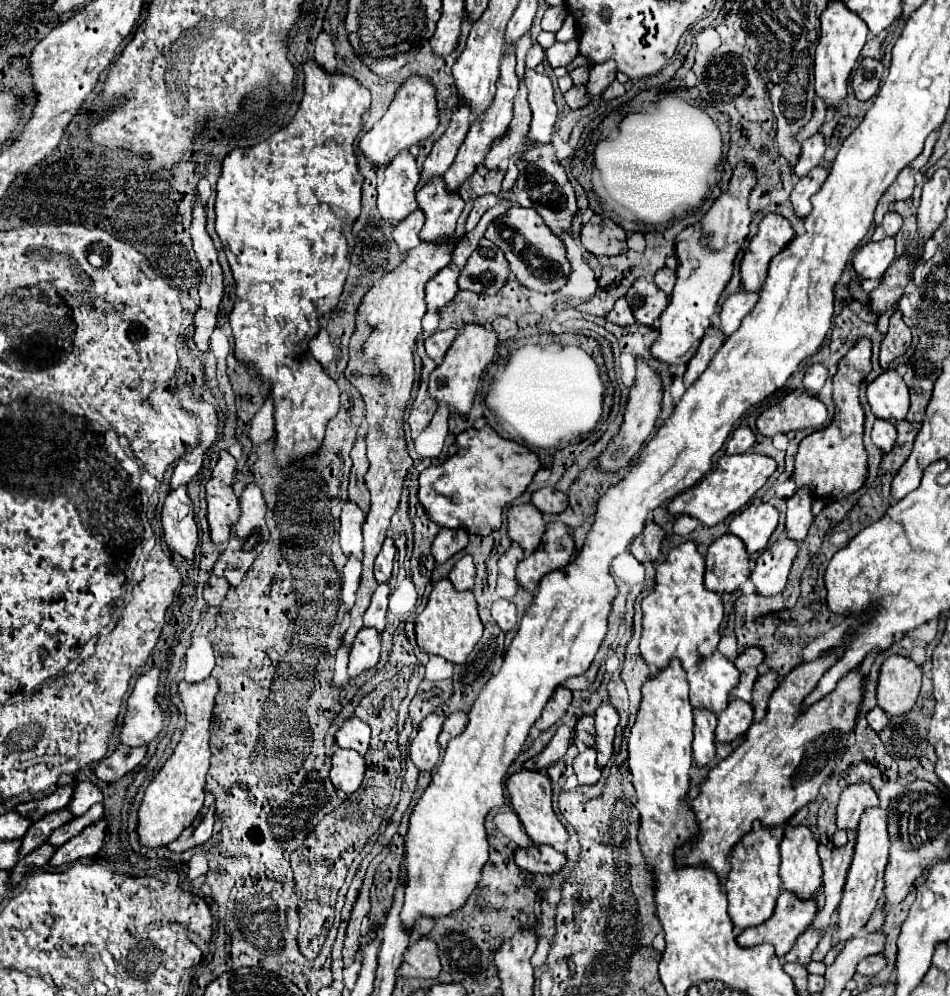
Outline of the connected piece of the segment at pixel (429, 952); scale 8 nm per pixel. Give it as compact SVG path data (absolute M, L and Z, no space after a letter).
M426 937L412 943L404 953L404 961L398 969L404 977L418 977L418 979L436 979L442 971L438 945Z

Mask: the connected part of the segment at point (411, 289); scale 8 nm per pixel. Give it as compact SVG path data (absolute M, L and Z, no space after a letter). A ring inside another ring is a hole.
M418 245L408 251L406 259L388 275L378 279L372 289L364 295L358 309L356 333L350 339L350 361L346 367L346 379L362 393L366 403L366 447L370 469L366 475L366 485L370 491L370 513L362 525L364 529L364 569L360 589L356 593L356 603L350 609L350 627L342 641L352 645L356 633L362 629L362 615L370 605L370 597L378 587L372 567L376 555L382 549L386 531L390 527L390 517L398 509L400 491L408 469L412 467L412 457L406 451L402 415L410 399L410 389L414 381L414 345L422 331L422 317L426 313L424 287L426 283L446 265L450 265L450 249L440 249L440 245Z

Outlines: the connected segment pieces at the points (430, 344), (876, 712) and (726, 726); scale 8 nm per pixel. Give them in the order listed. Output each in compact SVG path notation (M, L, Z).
M446 329L446 331L436 331L426 339L426 353L430 357L444 357L446 351L450 349L452 341L456 339L458 329Z
M874 707L874 709L866 715L866 719L868 719L870 727L872 727L876 733L880 733L880 731L886 727L886 723L888 723L888 717L886 717L886 713L884 713L880 707Z
M730 699L724 713L720 713L718 717L716 739L724 743L732 743L736 737L748 731L748 727L752 725L752 715L754 709L750 703L744 703L740 699Z

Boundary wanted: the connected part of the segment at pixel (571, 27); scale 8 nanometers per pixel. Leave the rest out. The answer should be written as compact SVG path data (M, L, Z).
M566 15L562 29L556 33L556 40L559 42L566 42L574 39L574 37L576 37L576 21L574 21L570 15Z

